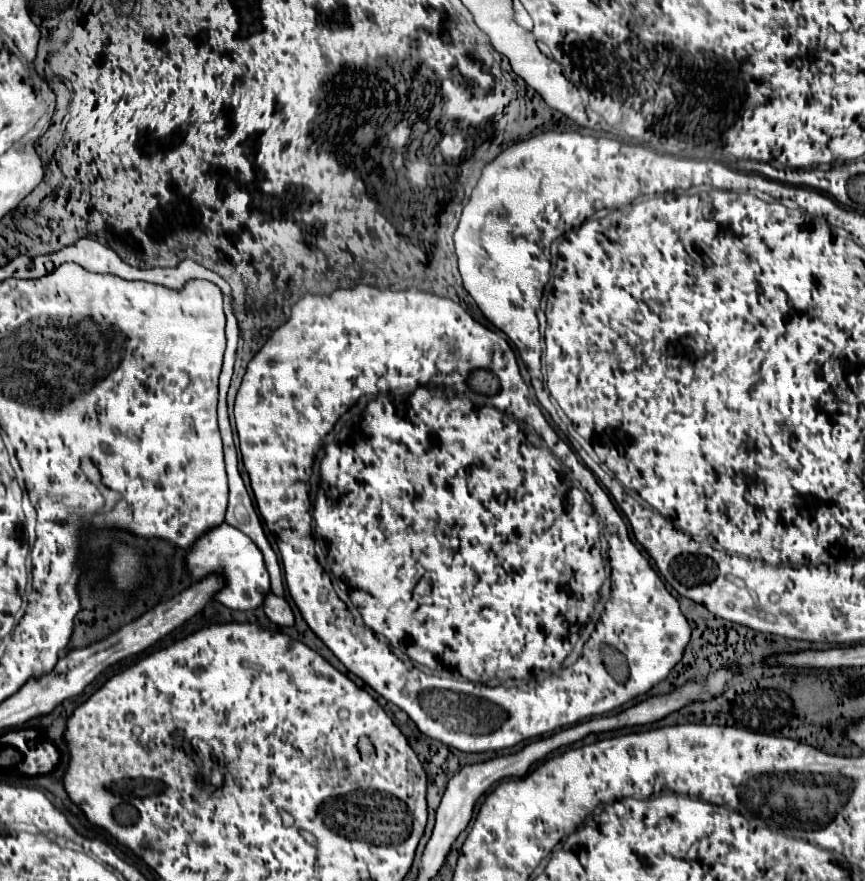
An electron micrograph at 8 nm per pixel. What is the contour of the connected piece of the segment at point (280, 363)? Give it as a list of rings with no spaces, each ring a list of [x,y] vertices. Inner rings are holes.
[[[358,283],[358,285],[354,285],[354,287],[340,287],[340,289],[334,289],[332,293],[328,293],[328,295],[320,295],[320,293],[306,293],[298,303],[294,303],[292,305],[292,311],[290,311],[290,319],[286,321],[286,323],[282,323],[272,335],[270,335],[270,339],[262,345],[262,349],[252,357],[252,361],[248,363],[248,369],[246,369],[246,375],[244,375],[244,379],[242,379],[242,385],[240,385],[240,389],[238,389],[238,393],[236,393],[236,403],[234,403],[234,419],[236,419],[236,431],[238,431],[238,439],[240,439],[240,453],[242,453],[242,461],[244,461],[244,467],[246,467],[246,471],[248,471],[248,475],[250,475],[250,487],[252,487],[252,491],[254,491],[254,499],[256,499],[256,505],[258,505],[258,513],[262,515],[262,519],[264,519],[264,523],[266,523],[266,527],[276,535],[276,545],[278,545],[278,551],[280,551],[280,557],[282,557],[282,567],[284,567],[284,577],[286,577],[286,587],[288,587],[288,593],[290,593],[290,597],[294,599],[294,603],[296,603],[296,607],[300,609],[300,613],[302,613],[302,617],[304,617],[304,621],[308,623],[308,627],[324,641],[324,645],[344,663],[344,667],[348,669],[348,671],[352,671],[354,675],[358,675],[364,683],[368,683],[378,695],[382,695],[386,701],[390,701],[390,703],[394,703],[394,705],[398,705],[404,713],[408,713],[408,717],[416,723],[416,727],[424,733],[424,735],[428,735],[428,737],[432,737],[432,739],[436,739],[436,741],[440,741],[440,743],[444,743],[444,745],[448,745],[448,747],[454,747],[454,749],[458,749],[458,751],[464,751],[464,753],[482,753],[482,751],[500,751],[500,749],[508,749],[508,747],[512,747],[512,745],[516,745],[516,743],[522,743],[522,741],[526,741],[526,739],[532,739],[532,737],[542,737],[542,735],[546,735],[546,733],[554,733],[556,729],[562,729],[562,727],[568,727],[568,725],[576,725],[576,723],[580,723],[580,721],[584,721],[584,719],[588,719],[588,717],[596,717],[596,715],[604,715],[604,713],[608,713],[608,711],[612,711],[612,709],[618,709],[618,707],[622,707],[624,703],[628,703],[628,701],[632,701],[634,697],[638,697],[638,695],[644,695],[644,693],[648,693],[654,685],[658,685],[660,681],[664,681],[666,677],[668,677],[668,673],[674,669],[674,665],[682,659],[682,655],[684,655],[684,649],[686,649],[686,645],[688,645],[688,641],[690,641],[690,633],[692,633],[692,629],[690,629],[690,625],[688,625],[688,621],[686,621],[686,617],[682,615],[682,611],[680,611],[680,607],[678,607],[678,601],[676,601],[676,597],[672,597],[670,595],[670,591],[666,589],[666,585],[664,585],[664,581],[658,577],[658,573],[650,567],[650,563],[648,563],[648,559],[640,553],[640,549],[630,541],[630,535],[628,535],[628,527],[626,527],[626,523],[624,523],[624,519],[620,517],[620,513],[616,511],[616,507],[612,505],[612,501],[610,501],[610,497],[606,495],[606,491],[598,485],[598,481],[596,481],[596,477],[592,475],[592,471],[590,469],[586,469],[578,459],[576,459],[576,455],[572,453],[572,449],[558,437],[558,433],[550,427],[550,423],[544,419],[544,415],[542,415],[542,411],[518,411],[518,407],[530,407],[530,391],[528,391],[528,387],[526,387],[526,383],[522,381],[522,377],[520,377],[520,371],[518,371],[518,363],[516,363],[516,355],[514,355],[514,351],[512,351],[512,347],[508,345],[508,341],[500,335],[500,333],[496,333],[496,331],[492,331],[492,329],[488,329],[488,327],[484,327],[484,325],[480,325],[478,321],[474,321],[458,303],[454,303],[452,299],[446,299],[446,297],[440,297],[440,295],[434,295],[434,293],[422,293],[421,291],[416,290],[416,287],[410,287],[410,289],[404,289],[404,291],[390,291],[390,289],[380,289],[380,287],[374,287],[374,285],[366,285],[366,283]],[[475,369],[490,369],[498,379],[500,379],[500,392],[493,397],[486,397],[486,395],[480,395],[480,393],[474,393],[472,389],[470,389],[468,382],[466,383],[466,379],[468,379],[468,375],[471,371]],[[426,383],[436,383],[438,386],[443,386],[450,388],[451,385],[459,383],[462,384],[464,389],[464,393],[462,395],[454,395],[454,391],[442,391],[442,387],[418,387],[418,385],[426,385]],[[380,391],[392,391],[392,393],[398,393],[398,391],[406,391],[406,393],[400,393],[400,395],[380,395]],[[362,395],[372,395],[374,399],[368,399],[366,401],[366,405],[364,405],[364,409],[362,409],[362,413],[360,413],[360,419],[340,419],[340,423],[336,423],[338,421],[338,417],[342,415],[342,413],[346,413],[348,409],[350,409],[350,405],[354,403],[354,401],[358,401],[358,397],[362,397]],[[508,412],[512,413],[514,417],[520,417],[522,421],[526,421],[526,423],[530,423],[538,433],[540,433],[540,437],[544,439],[544,443],[542,443],[542,439],[538,439],[538,433],[536,431],[530,431],[530,429],[520,429],[520,427],[524,427],[522,423],[520,423],[520,419],[510,419],[508,417]],[[334,423],[336,423],[336,429],[344,429],[344,431],[336,431],[336,437],[332,437],[332,439],[328,439],[326,441],[326,445],[324,445],[324,455],[318,459],[318,463],[320,463],[320,481],[318,481],[318,489],[316,489],[316,493],[314,493],[314,505],[312,505],[312,517],[310,517],[310,503],[308,503],[308,481],[310,481],[310,477],[314,475],[314,471],[312,471],[312,465],[314,465],[314,457],[316,457],[316,453],[320,451],[320,447],[322,447],[322,443],[324,443],[324,435],[326,433],[330,433],[332,429],[334,429]],[[556,455],[560,457],[560,459],[564,459],[564,465],[568,465],[570,469],[572,469],[572,473],[574,473],[574,477],[580,481],[580,485],[590,493],[590,497],[592,497],[592,507],[590,507],[590,503],[588,503],[588,499],[586,499],[586,495],[582,493],[582,489],[578,489],[576,485],[574,485],[574,481],[572,481],[572,475],[570,475],[570,471],[566,469],[566,467],[562,467],[562,461],[556,457]],[[594,512],[600,517],[600,521],[604,526],[614,527],[616,531],[612,531],[612,535],[608,540],[608,562],[607,568],[609,569],[609,577],[611,580],[611,591],[610,591],[610,601],[606,603],[606,609],[604,609],[604,613],[602,613],[602,617],[600,617],[600,625],[598,625],[598,629],[592,633],[594,635],[594,639],[590,639],[590,643],[594,643],[594,651],[592,649],[584,649],[584,653],[582,653],[582,657],[576,661],[576,665],[574,667],[568,667],[568,669],[564,669],[562,667],[562,663],[564,663],[564,659],[572,653],[572,647],[574,647],[574,643],[576,643],[576,639],[578,639],[578,631],[576,631],[576,627],[582,627],[588,619],[586,619],[586,615],[590,615],[592,611],[594,611],[594,605],[596,605],[596,601],[600,599],[600,589],[602,589],[602,585],[604,585],[604,561],[602,561],[602,543],[600,543],[600,525],[598,525],[598,519],[596,519],[596,515]],[[326,573],[330,573],[330,577],[332,577],[332,581],[344,581],[346,583],[346,587],[348,587],[348,593],[350,593],[350,601],[356,605],[356,609],[360,611],[360,615],[362,615],[362,621],[364,621],[364,625],[366,627],[362,627],[362,625],[356,625],[352,619],[350,619],[350,611],[346,609],[346,605],[336,597],[336,593],[334,593],[334,587],[332,587],[332,583],[330,583],[330,577],[326,575]],[[374,633],[378,633],[378,635],[382,635],[382,637],[386,637],[388,639],[388,643],[390,643],[390,647],[394,649],[394,653],[390,651],[390,647],[388,647],[388,643],[386,643],[386,639],[378,639],[378,635],[374,635]],[[602,643],[610,643],[610,647],[618,647],[618,651],[622,651],[622,655],[626,655],[626,657],[618,657],[620,659],[620,663],[624,665],[624,671],[622,671],[622,667],[620,667],[620,671],[616,671],[618,673],[618,677],[622,679],[618,679],[616,675],[612,675],[610,673],[610,661],[608,661],[608,665],[606,665],[606,661],[604,661],[604,657],[602,657]],[[416,663],[418,665],[424,665],[424,667],[430,667],[430,669],[434,669],[434,675],[426,675],[426,673],[422,673],[418,667],[416,667]],[[442,671],[452,671],[452,673],[456,673],[456,675],[460,675],[460,677],[464,677],[464,679],[442,679],[440,675],[442,675]],[[540,671],[544,671],[546,673],[546,677],[544,679],[540,679],[538,677],[538,673]],[[504,681],[514,681],[516,683],[516,687],[510,687],[510,685],[502,685]],[[422,691],[434,691],[434,703],[426,703],[426,707],[422,707]],[[454,691],[458,691],[460,695],[456,695],[456,703],[454,703],[454,699],[448,699],[448,695],[450,693],[454,693]],[[444,697],[444,701],[446,701],[446,711],[440,711],[440,699]]]

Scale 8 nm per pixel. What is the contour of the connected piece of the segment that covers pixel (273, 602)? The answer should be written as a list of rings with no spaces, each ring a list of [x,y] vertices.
[[[274,593],[266,595],[262,609],[264,609],[266,617],[270,621],[274,621],[276,625],[292,625],[294,623],[294,613],[292,613],[292,609],[290,609],[290,605],[286,603],[284,597],[278,597]]]

